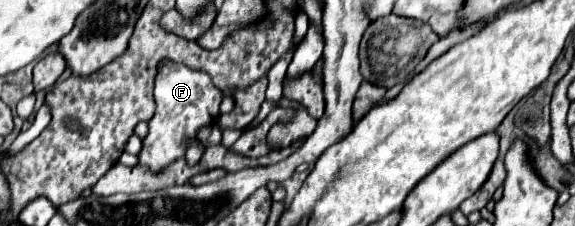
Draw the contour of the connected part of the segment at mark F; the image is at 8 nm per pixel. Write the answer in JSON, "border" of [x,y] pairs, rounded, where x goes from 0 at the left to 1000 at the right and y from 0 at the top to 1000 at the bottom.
{"border":[[[285,265],[275,292],[271,327],[271,496],[257,540],[257,593],[247,619],[247,664],[240,673],[240,735],[250,735],[264,761],[282,761],[289,735],[320,699],[330,628],[341,619],[344,575],[376,540],[383,504],[386,407],[369,372],[362,327],[337,319],[320,283]]]}

